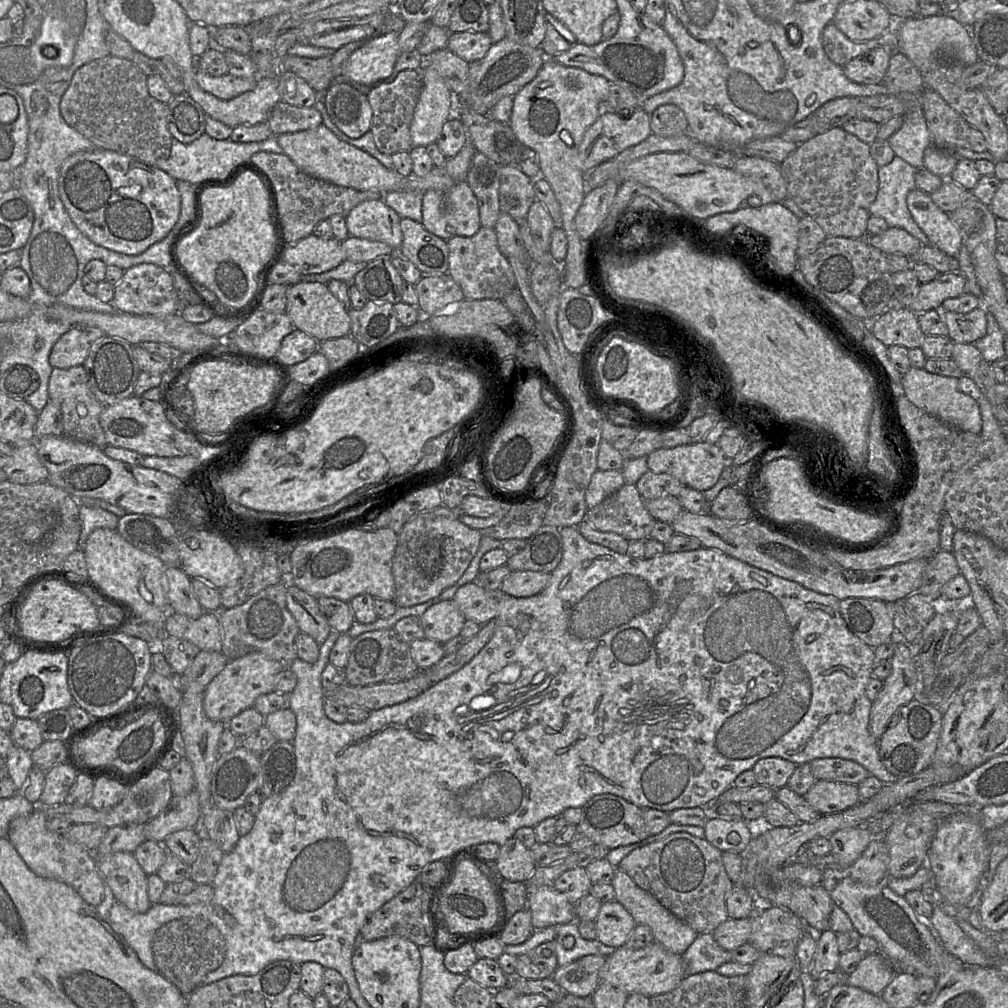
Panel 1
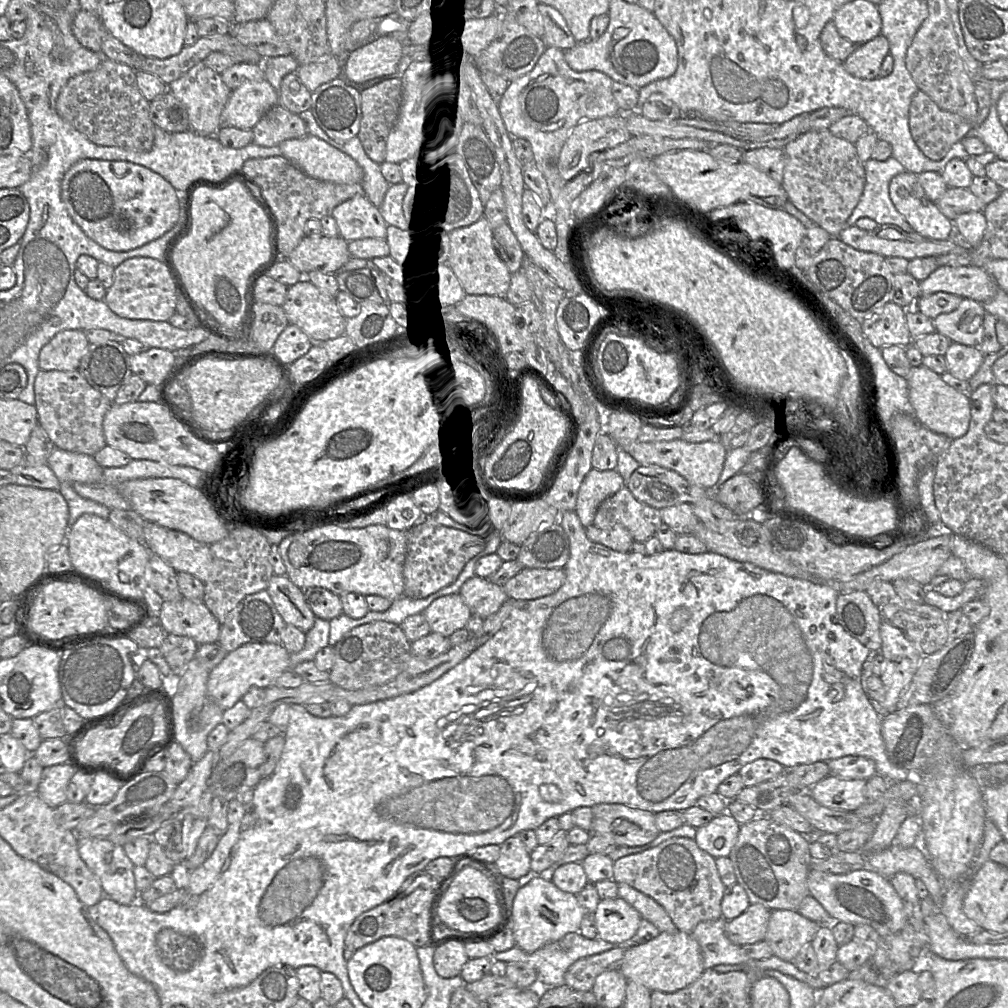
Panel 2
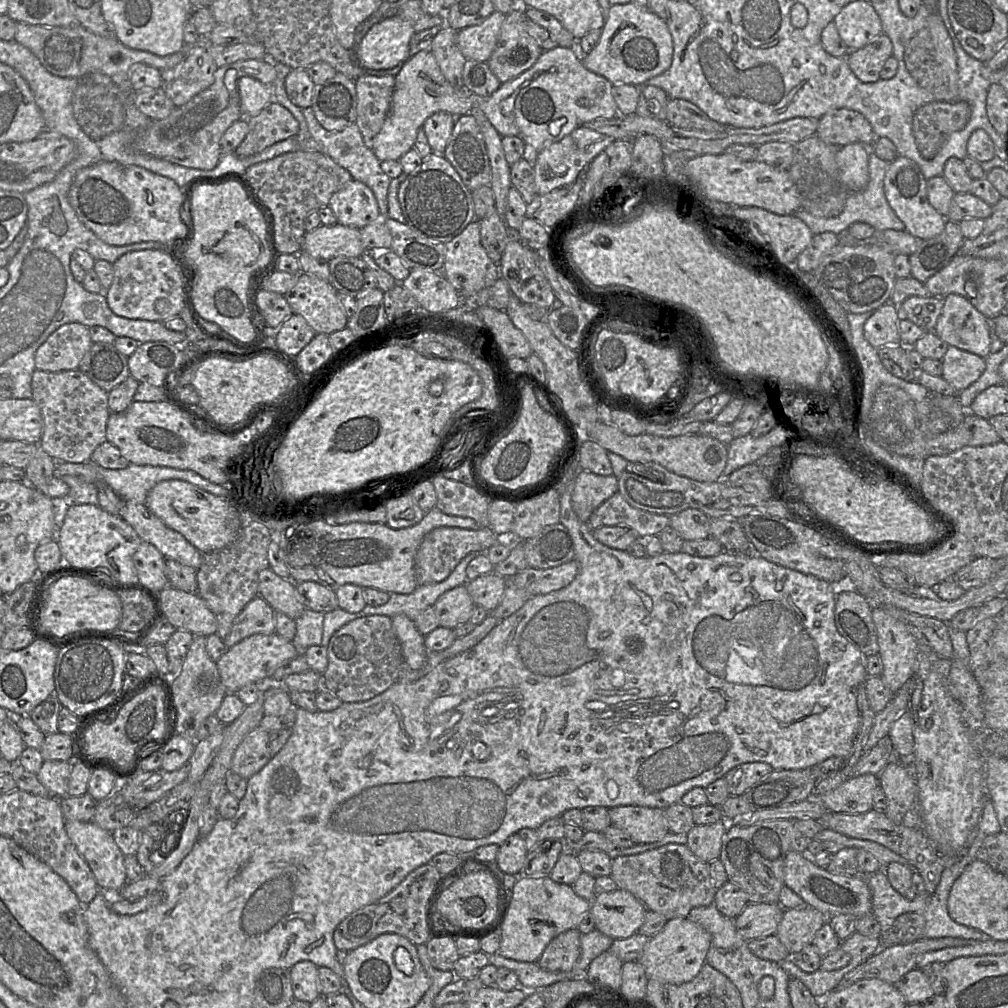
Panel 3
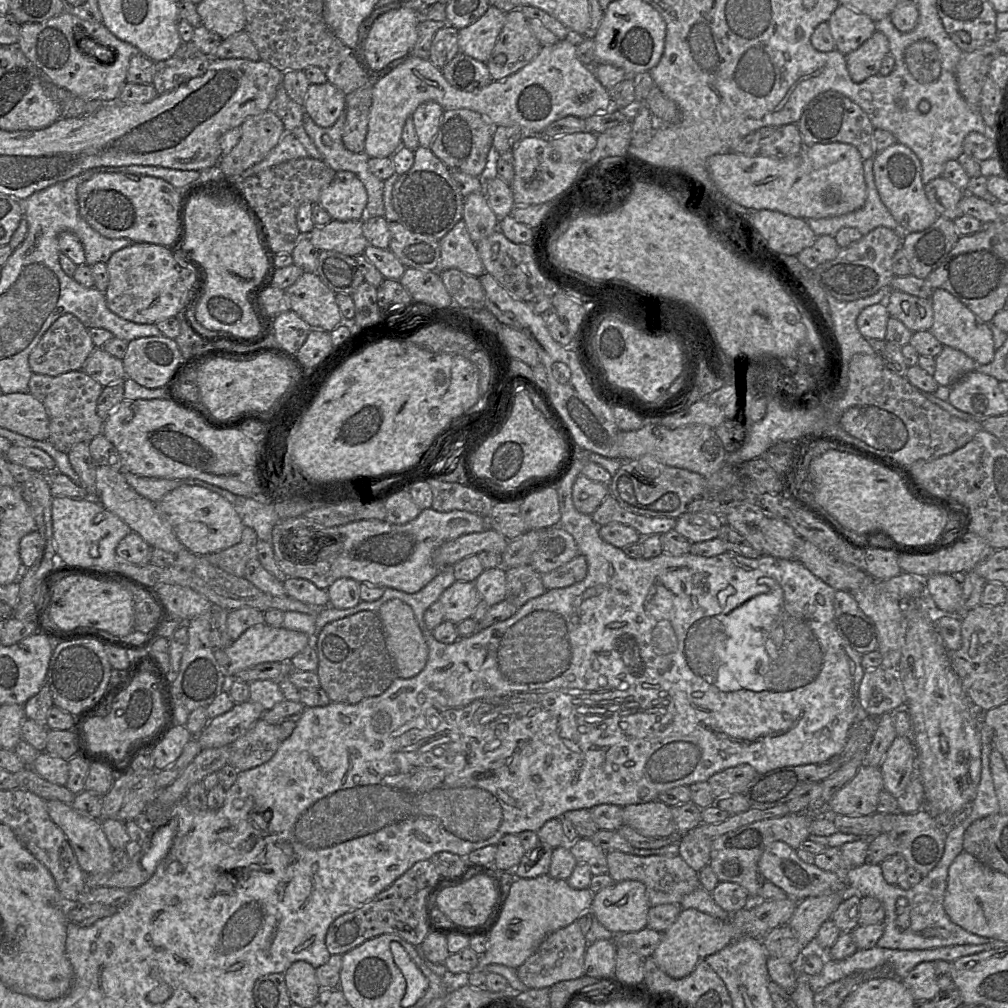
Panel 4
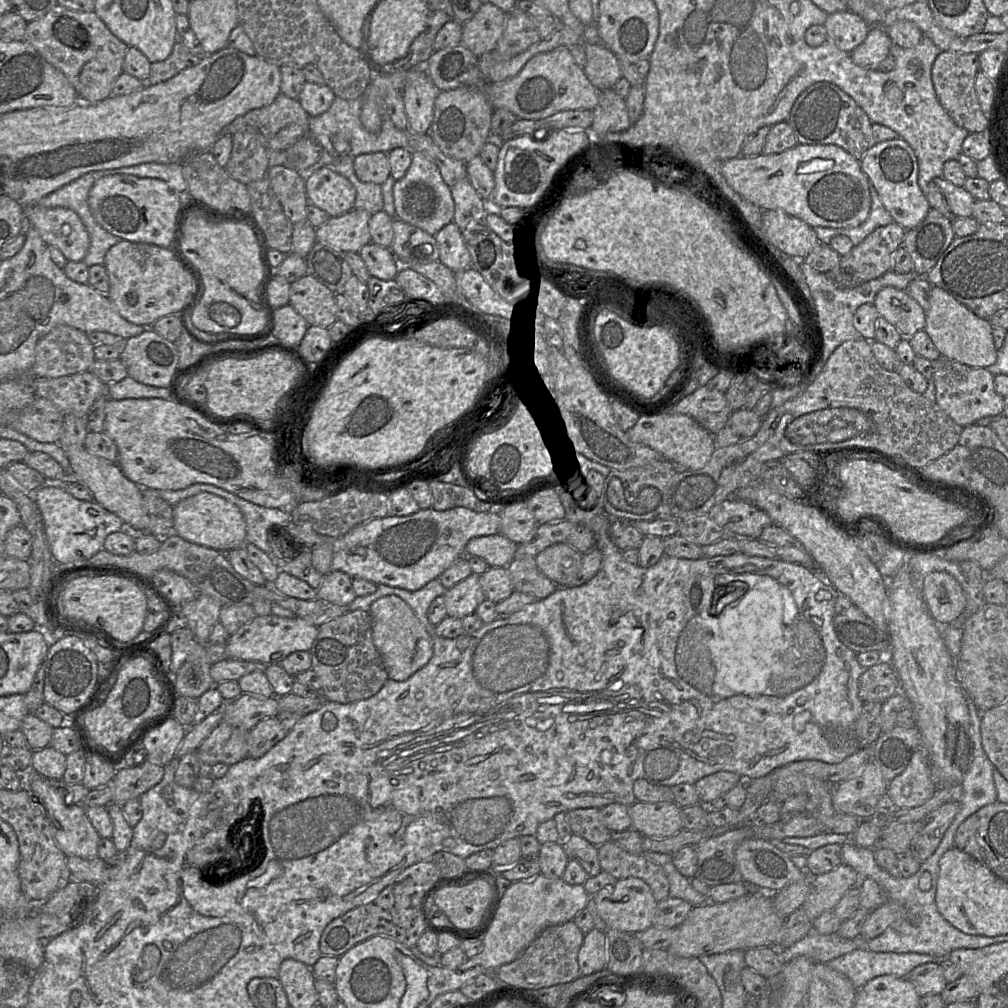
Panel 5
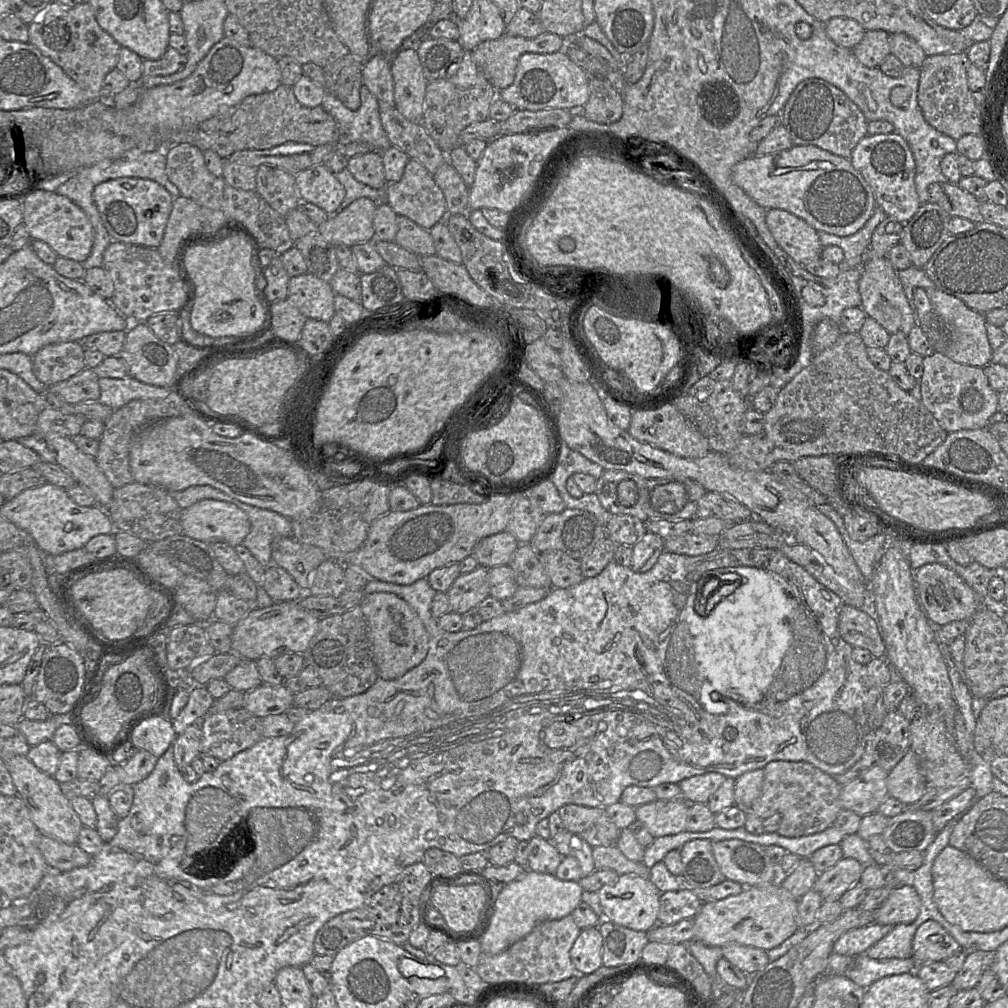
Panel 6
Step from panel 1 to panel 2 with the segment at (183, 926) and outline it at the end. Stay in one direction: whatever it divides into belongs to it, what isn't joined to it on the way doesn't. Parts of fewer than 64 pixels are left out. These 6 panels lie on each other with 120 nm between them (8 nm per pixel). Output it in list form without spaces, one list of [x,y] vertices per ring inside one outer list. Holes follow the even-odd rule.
[[[170,928],[157,933],[156,946],[162,962],[178,972],[190,970],[200,960],[204,949],[197,937]]]

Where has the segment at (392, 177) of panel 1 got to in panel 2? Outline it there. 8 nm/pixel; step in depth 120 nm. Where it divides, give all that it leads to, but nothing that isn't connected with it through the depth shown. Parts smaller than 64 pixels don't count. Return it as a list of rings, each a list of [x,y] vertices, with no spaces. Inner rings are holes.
[[[317,136],[292,138],[279,144],[282,155],[307,175],[330,182],[361,183],[363,170],[348,154]]]

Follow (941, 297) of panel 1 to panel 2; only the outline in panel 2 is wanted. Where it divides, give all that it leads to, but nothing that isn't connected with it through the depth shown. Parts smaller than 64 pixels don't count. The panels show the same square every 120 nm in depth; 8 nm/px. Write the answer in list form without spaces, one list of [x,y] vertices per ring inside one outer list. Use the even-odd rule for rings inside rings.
[[[939,266],[926,280],[920,282],[920,296],[938,292],[954,294],[962,298],[984,303],[992,299],[998,290],[995,280],[983,269],[976,266]]]

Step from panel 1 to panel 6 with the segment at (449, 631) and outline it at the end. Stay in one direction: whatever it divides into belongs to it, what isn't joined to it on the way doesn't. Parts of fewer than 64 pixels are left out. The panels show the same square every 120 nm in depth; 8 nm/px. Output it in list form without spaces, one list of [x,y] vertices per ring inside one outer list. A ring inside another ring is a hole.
[[[478,566],[468,573],[461,573],[446,592],[451,611],[460,615],[476,608],[486,597],[490,596],[488,570]]]

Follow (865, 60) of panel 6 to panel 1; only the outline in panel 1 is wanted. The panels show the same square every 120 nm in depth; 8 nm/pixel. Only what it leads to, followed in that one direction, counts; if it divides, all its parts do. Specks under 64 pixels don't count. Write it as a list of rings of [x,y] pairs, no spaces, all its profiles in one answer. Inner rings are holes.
[[[883,47],[874,48],[845,64],[844,73],[858,84],[880,84],[887,72],[891,54]]]

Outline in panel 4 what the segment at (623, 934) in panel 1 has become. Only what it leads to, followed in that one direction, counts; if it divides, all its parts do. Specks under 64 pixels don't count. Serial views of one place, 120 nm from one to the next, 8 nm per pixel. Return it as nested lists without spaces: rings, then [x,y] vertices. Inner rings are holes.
[[[625,880],[594,893],[591,911],[606,929],[623,934],[647,927],[650,907],[645,885]]]

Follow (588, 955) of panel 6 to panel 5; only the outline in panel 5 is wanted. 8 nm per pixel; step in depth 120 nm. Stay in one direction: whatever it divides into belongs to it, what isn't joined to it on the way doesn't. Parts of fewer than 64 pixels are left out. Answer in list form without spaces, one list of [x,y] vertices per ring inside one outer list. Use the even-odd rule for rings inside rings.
[[[593,928],[585,933],[578,952],[581,975],[590,975],[606,967],[608,963],[608,939],[606,931]]]

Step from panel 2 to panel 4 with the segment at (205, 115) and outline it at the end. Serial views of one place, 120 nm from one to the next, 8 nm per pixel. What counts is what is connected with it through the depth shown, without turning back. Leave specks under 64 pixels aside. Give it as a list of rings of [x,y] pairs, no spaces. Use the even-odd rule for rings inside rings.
[[[182,42],[174,55],[155,63],[153,87],[158,94],[173,91],[192,78],[204,75],[212,56],[203,54],[192,42]]]

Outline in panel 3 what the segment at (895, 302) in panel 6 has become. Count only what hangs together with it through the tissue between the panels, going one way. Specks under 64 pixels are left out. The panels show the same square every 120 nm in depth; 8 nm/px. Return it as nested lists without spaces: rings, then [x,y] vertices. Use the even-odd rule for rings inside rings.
[[[911,296],[898,306],[900,315],[924,331],[934,331],[937,319],[942,311],[943,298]]]

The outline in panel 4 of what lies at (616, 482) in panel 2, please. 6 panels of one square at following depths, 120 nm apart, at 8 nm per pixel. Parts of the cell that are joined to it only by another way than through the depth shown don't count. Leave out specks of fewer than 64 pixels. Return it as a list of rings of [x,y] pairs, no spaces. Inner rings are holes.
[[[582,474],[577,476],[572,487],[572,501],[576,510],[592,515],[608,495],[608,486]]]

